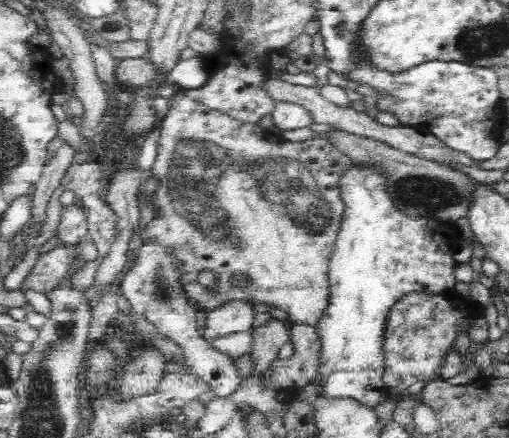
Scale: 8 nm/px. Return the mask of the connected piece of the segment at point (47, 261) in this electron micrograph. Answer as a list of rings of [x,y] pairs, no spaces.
[[[58,245],[47,253],[41,253],[32,271],[24,277],[19,288],[20,291],[30,288],[42,293],[44,290],[58,285],[76,252],[78,252],[76,245],[72,245],[72,247]]]

